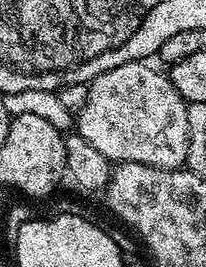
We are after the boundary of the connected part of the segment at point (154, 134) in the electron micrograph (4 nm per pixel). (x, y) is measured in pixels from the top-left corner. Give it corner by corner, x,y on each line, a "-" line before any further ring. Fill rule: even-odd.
145,61
124,63
88,84
86,104
75,119
76,134
82,135
114,164
138,163
164,171
176,171
186,166
189,157
189,109
185,99
173,88
168,74
156,71

